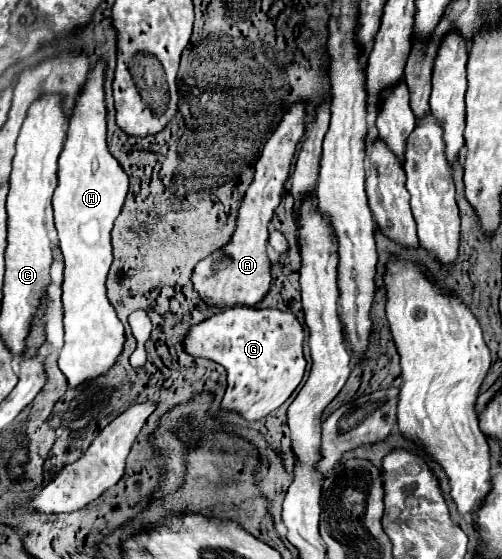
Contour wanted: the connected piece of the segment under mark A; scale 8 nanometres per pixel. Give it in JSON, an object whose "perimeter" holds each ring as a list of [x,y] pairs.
{"perimeter":[[[300,103],[292,105],[290,111],[284,115],[280,127],[274,131],[274,135],[268,139],[266,147],[262,149],[262,155],[256,165],[256,175],[252,185],[248,187],[242,207],[236,221],[236,231],[232,239],[216,249],[214,253],[206,255],[192,273],[192,285],[194,291],[200,295],[200,299],[206,305],[216,307],[234,307],[234,305],[246,305],[254,307],[258,301],[264,299],[264,295],[270,289],[272,273],[270,273],[270,257],[268,257],[268,225],[274,215],[274,209],[280,205],[280,197],[284,191],[284,181],[288,179],[290,161],[296,151],[296,143],[304,135],[304,107]]]}

